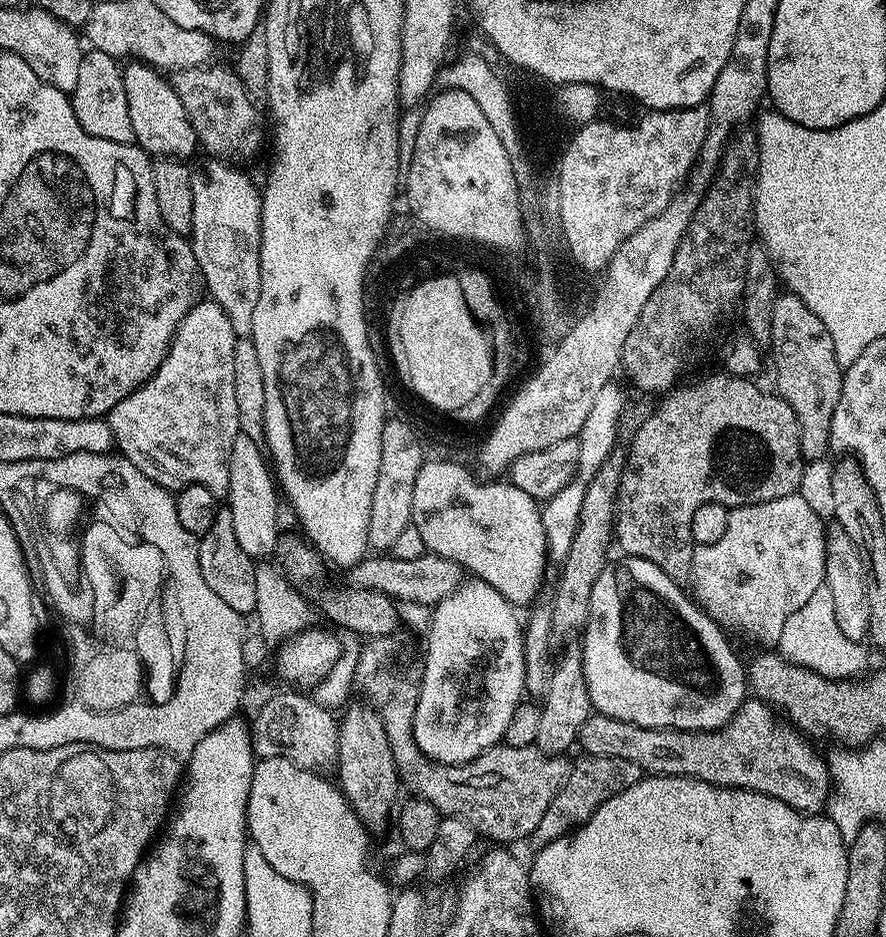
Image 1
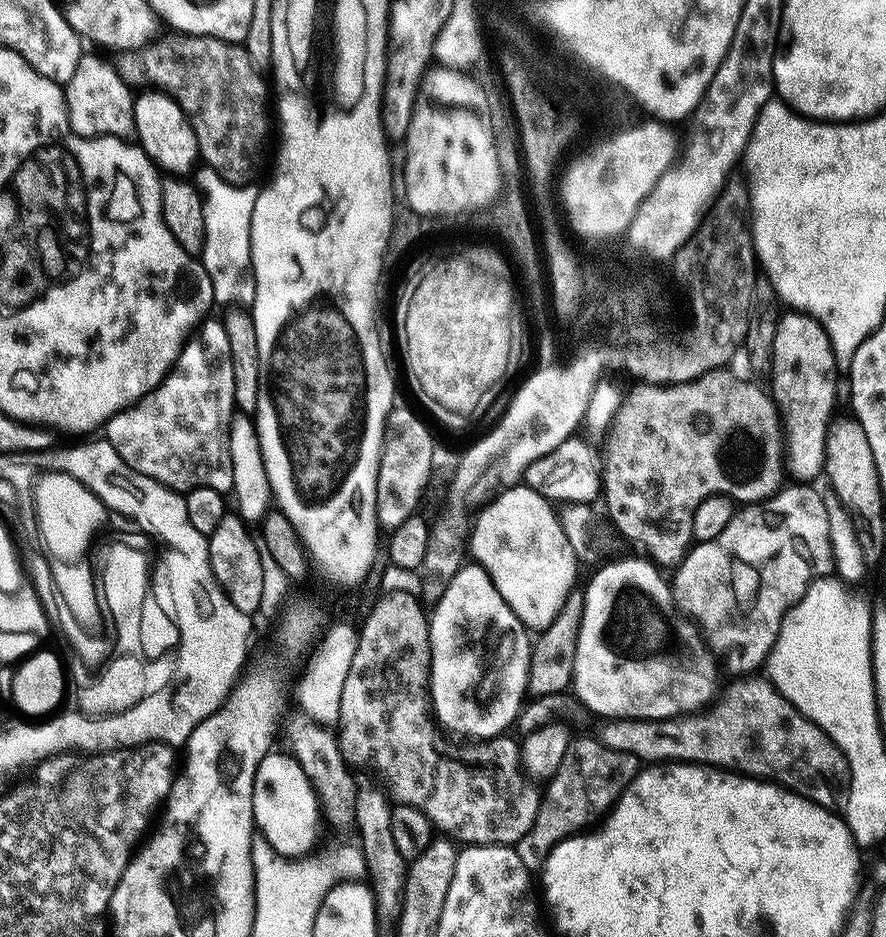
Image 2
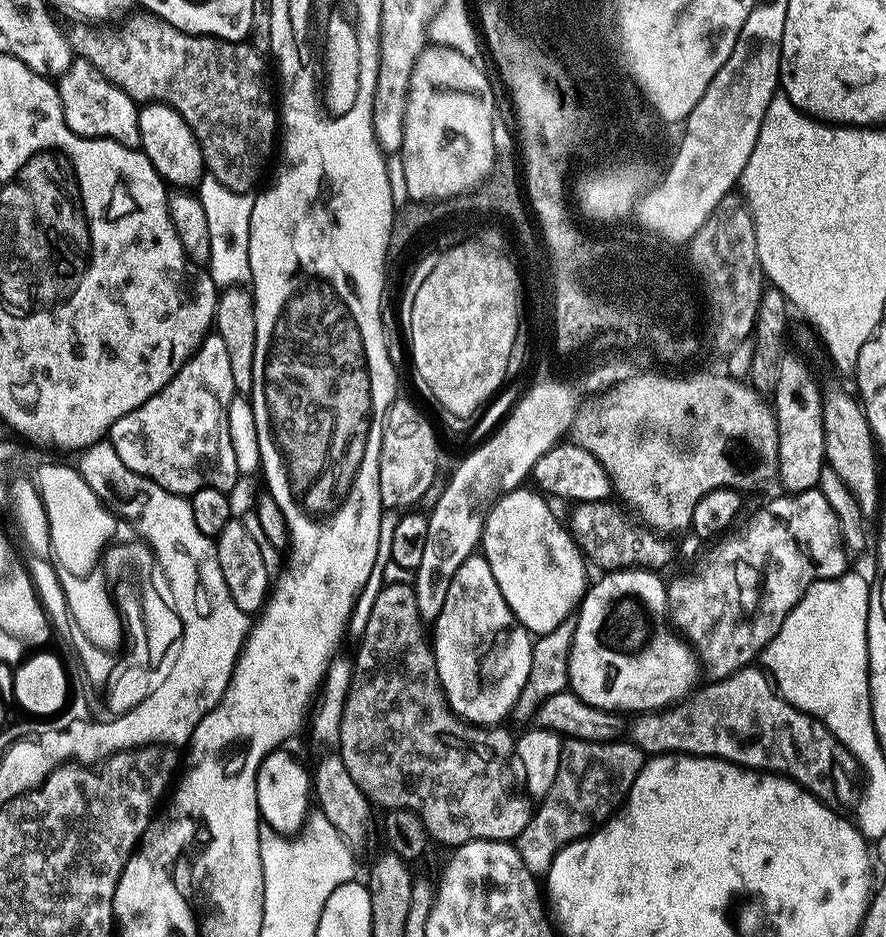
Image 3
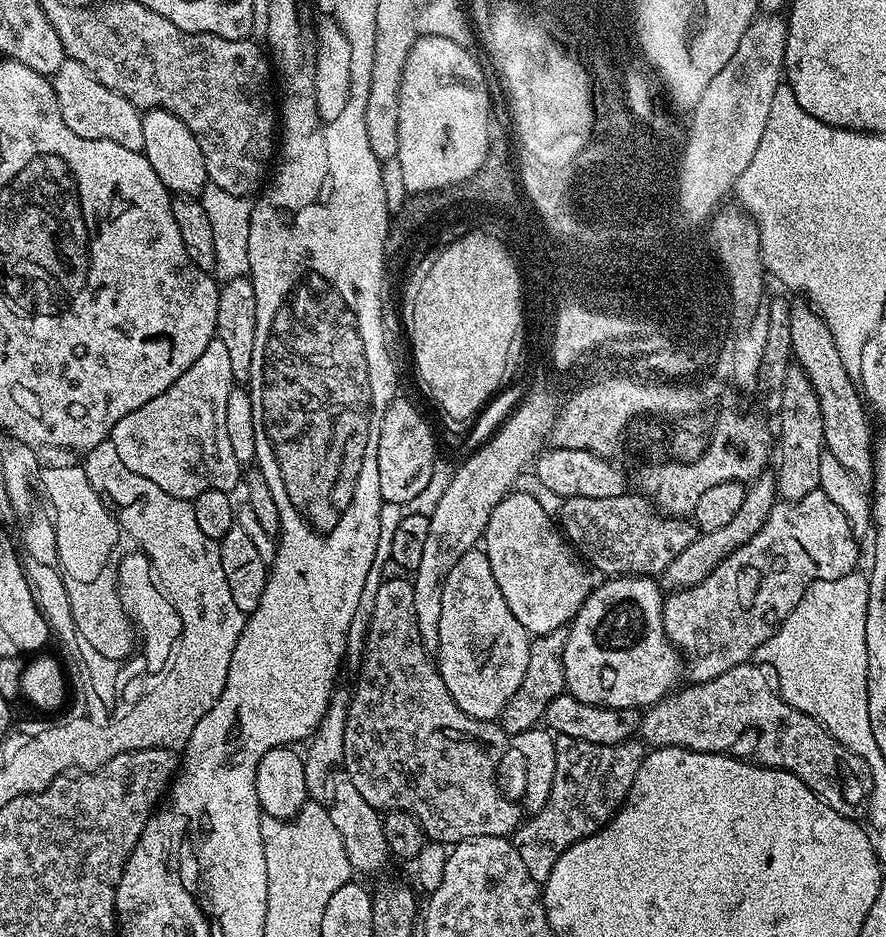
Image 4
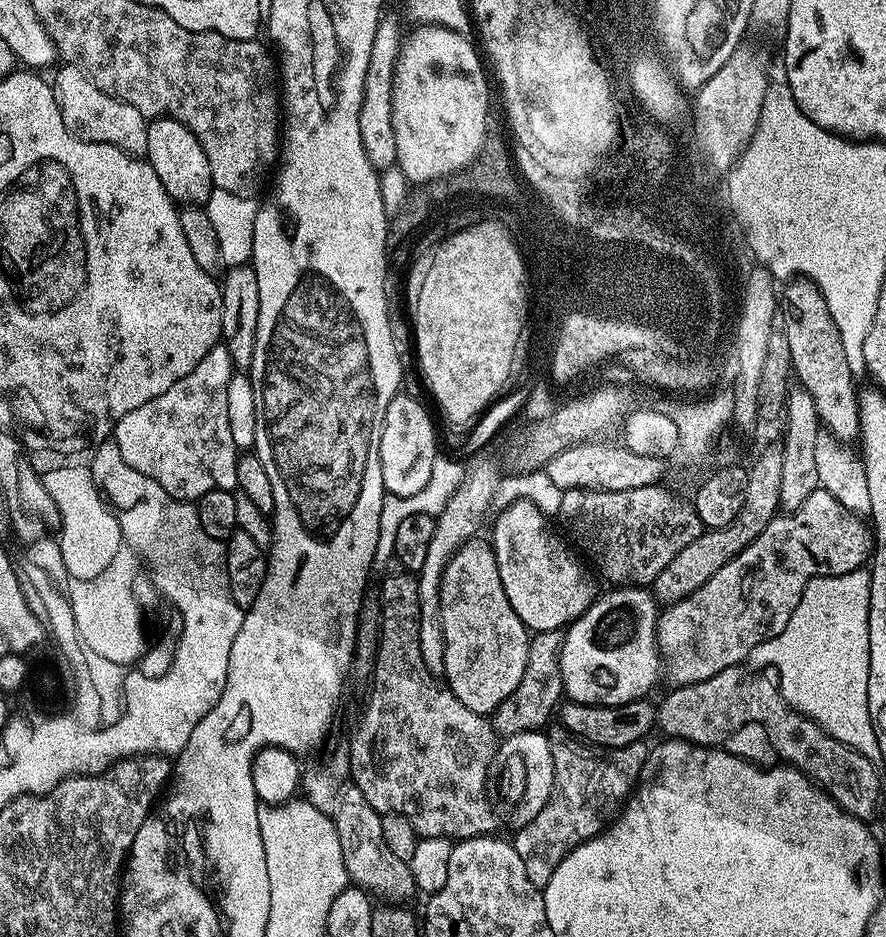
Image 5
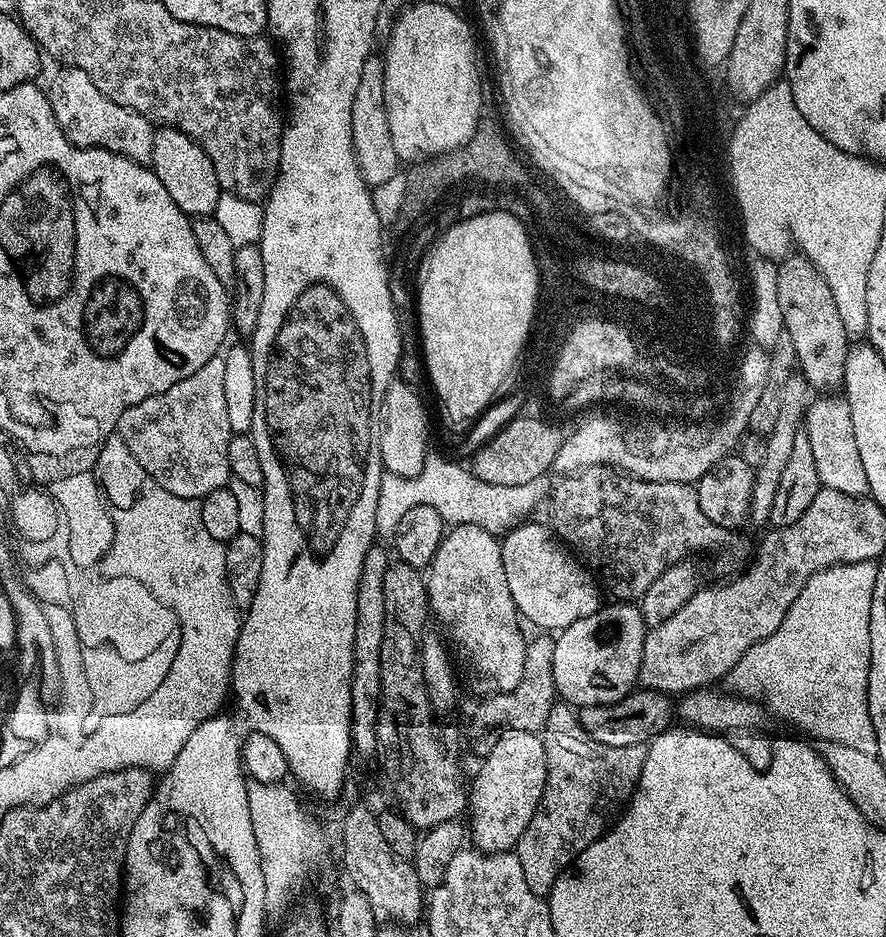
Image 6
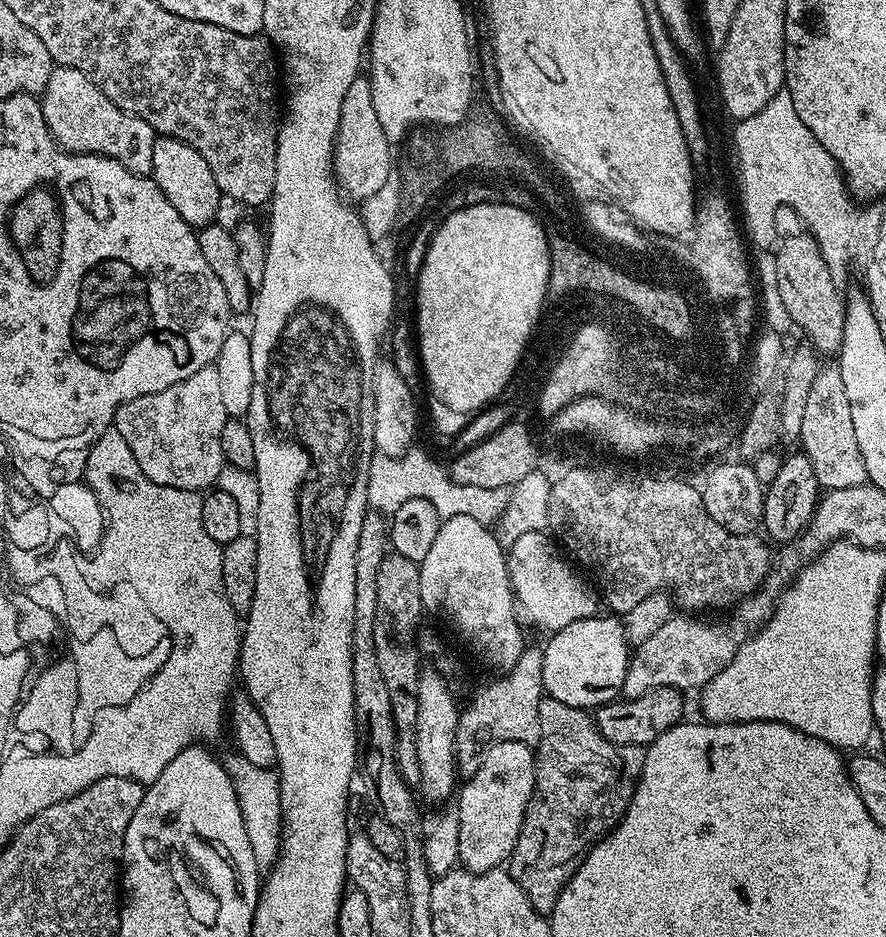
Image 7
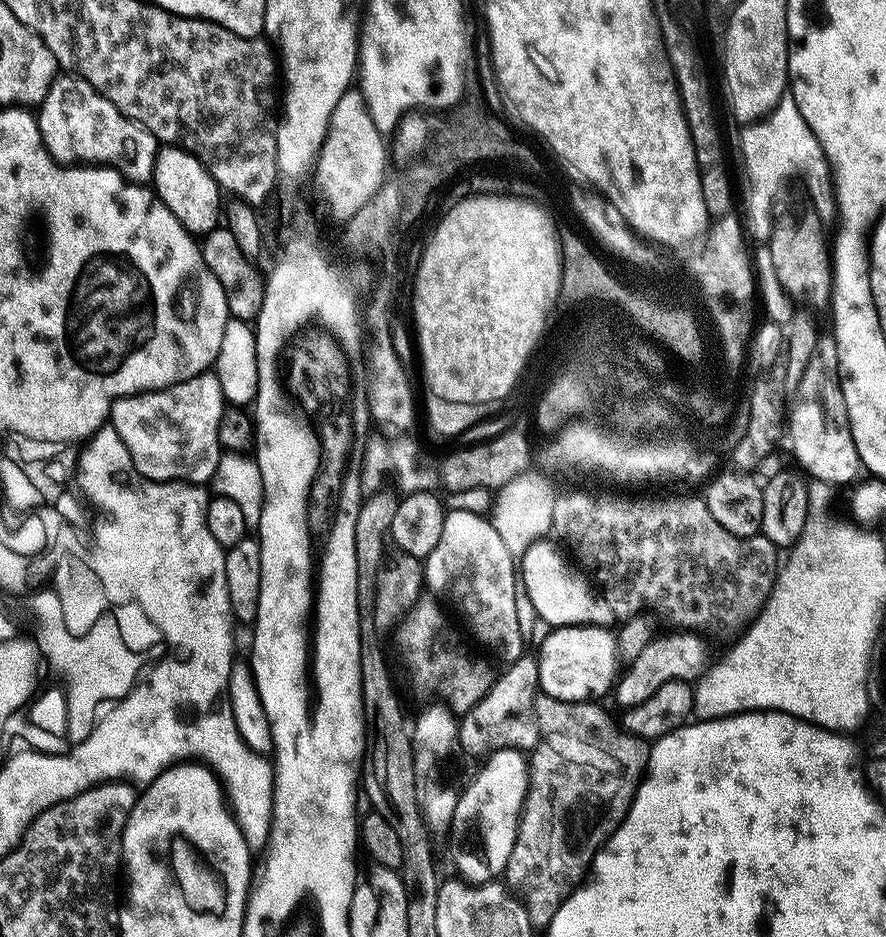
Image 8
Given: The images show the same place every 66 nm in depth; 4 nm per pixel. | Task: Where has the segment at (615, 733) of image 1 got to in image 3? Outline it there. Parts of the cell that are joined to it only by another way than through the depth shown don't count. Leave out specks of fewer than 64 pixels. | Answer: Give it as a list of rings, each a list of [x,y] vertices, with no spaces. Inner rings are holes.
[[[749,666],[724,680],[710,682],[704,690],[702,688],[685,702],[669,706],[659,712],[637,715],[633,719],[636,721],[632,724],[631,743],[641,748],[645,754],[713,756],[729,764],[739,764],[742,768],[786,776],[829,806],[855,805],[858,799],[858,784],[856,788],[858,765],[855,758],[841,746],[838,738],[834,738],[832,731],[821,720],[789,704],[776,691],[773,681],[759,667],[757,668]]]

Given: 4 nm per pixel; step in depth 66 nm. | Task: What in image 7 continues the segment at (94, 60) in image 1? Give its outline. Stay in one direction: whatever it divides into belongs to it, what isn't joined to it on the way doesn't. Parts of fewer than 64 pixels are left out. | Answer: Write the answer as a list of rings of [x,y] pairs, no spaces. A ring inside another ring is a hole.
[[[53,67],[42,93],[44,121],[50,134],[63,151],[89,156],[109,156],[126,170],[139,176],[148,176],[152,171],[154,142],[157,135],[142,118],[123,112],[82,70]]]

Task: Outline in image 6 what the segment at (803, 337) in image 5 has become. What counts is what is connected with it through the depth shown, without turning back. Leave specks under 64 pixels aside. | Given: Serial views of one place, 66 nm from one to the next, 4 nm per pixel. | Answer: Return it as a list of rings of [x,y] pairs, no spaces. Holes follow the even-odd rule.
[[[792,254],[779,265],[778,301],[782,308],[786,340],[792,343],[799,371],[810,388],[820,394],[832,394],[843,385],[850,337],[842,326],[842,314],[830,294],[830,286],[818,269],[799,254]]]

